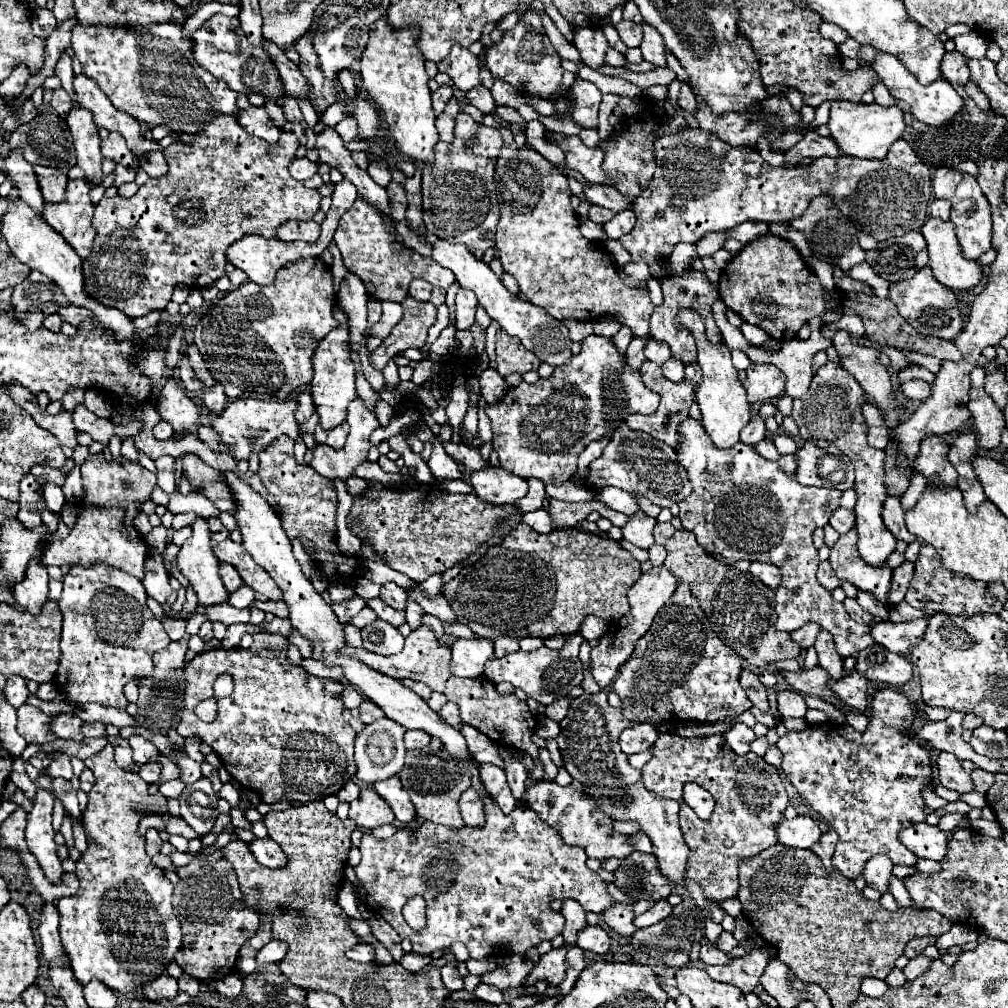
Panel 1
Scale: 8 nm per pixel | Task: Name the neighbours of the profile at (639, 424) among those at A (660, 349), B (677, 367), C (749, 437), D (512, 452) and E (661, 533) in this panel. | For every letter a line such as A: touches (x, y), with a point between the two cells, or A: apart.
A: touches (653, 361)
B: touches (668, 378)
C: apart
D: touches (650, 390)
E: apart

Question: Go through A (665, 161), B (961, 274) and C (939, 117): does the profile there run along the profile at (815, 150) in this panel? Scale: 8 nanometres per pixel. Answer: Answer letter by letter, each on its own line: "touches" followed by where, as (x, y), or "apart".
A: touches (828, 156)
B: apart
C: apart

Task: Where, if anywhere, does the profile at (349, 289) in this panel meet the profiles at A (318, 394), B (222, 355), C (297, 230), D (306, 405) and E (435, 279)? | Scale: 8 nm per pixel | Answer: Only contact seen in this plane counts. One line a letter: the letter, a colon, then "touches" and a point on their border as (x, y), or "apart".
A: touches (347, 326)
B: touches (336, 298)
C: apart
D: apart
E: touches (360, 280)

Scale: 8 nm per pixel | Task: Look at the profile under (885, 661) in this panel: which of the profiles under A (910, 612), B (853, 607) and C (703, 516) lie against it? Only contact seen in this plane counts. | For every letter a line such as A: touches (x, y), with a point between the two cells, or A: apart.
A: apart
B: apart
C: touches (864, 648)

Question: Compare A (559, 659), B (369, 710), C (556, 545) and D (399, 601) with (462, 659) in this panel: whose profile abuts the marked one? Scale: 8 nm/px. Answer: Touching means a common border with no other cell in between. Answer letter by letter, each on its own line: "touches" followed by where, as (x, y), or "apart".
A: touches (484, 665)
B: apart
C: touches (486, 638)
D: apart

